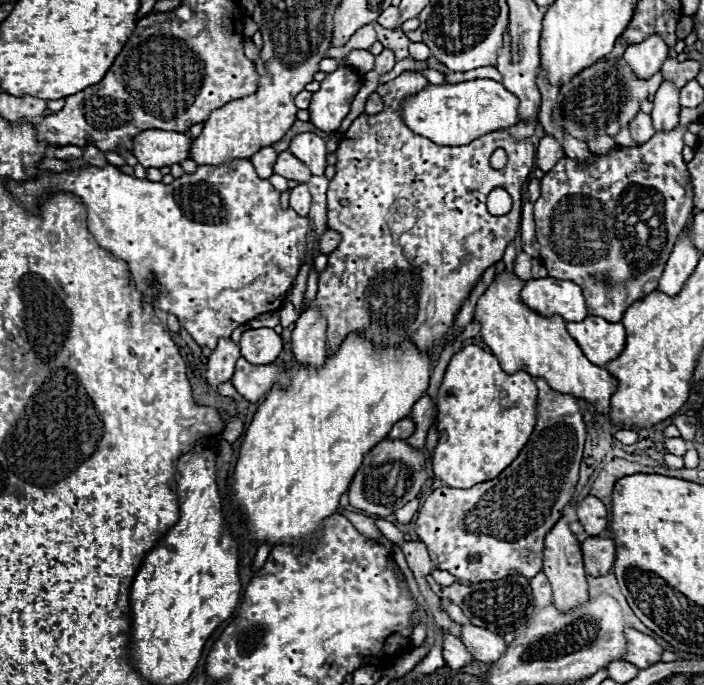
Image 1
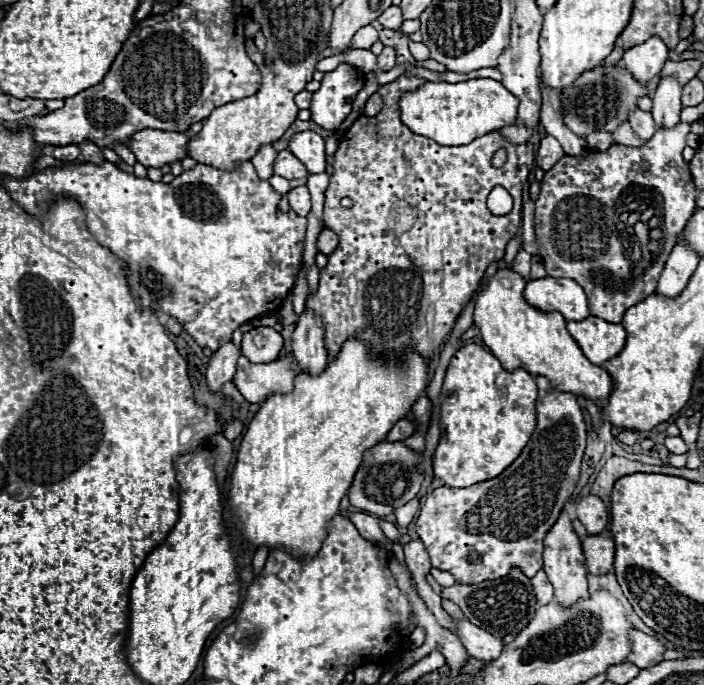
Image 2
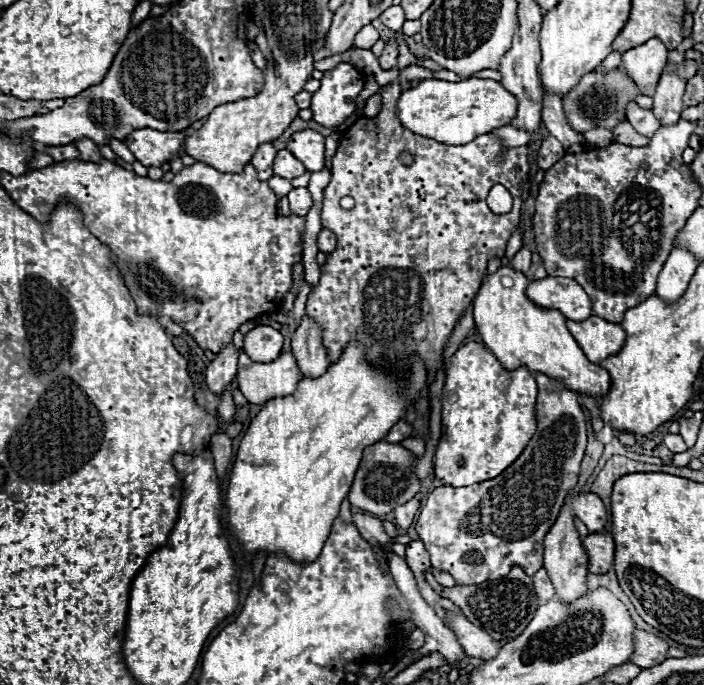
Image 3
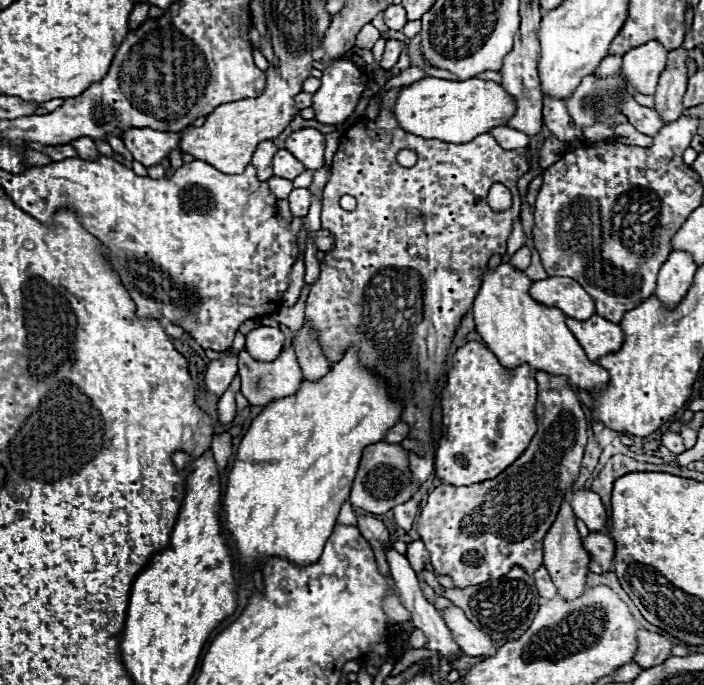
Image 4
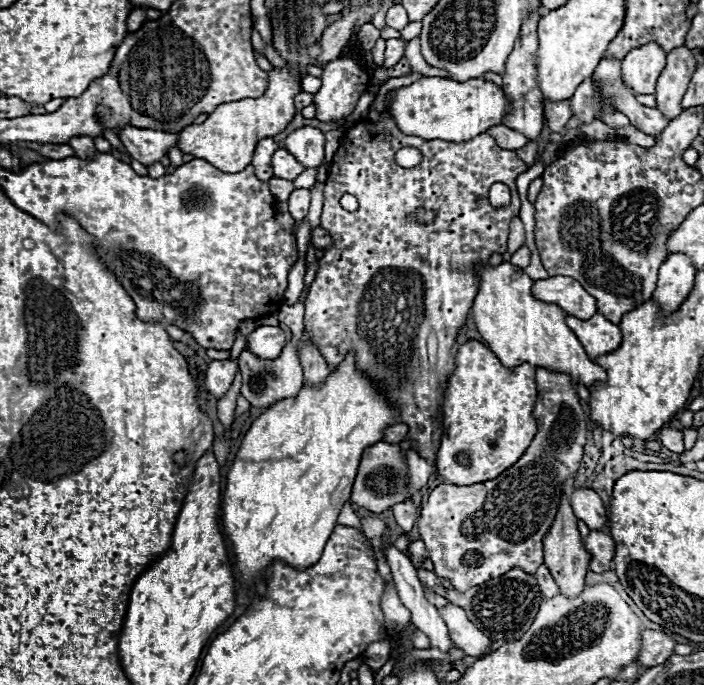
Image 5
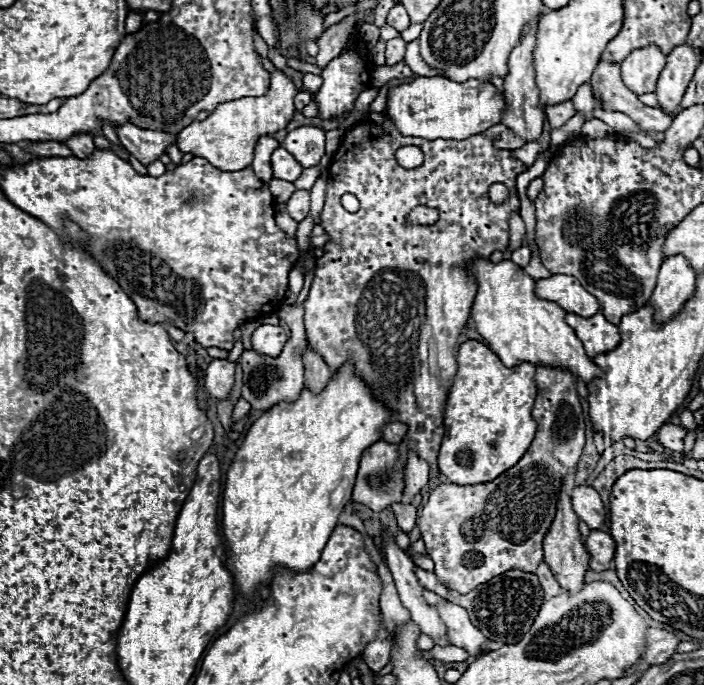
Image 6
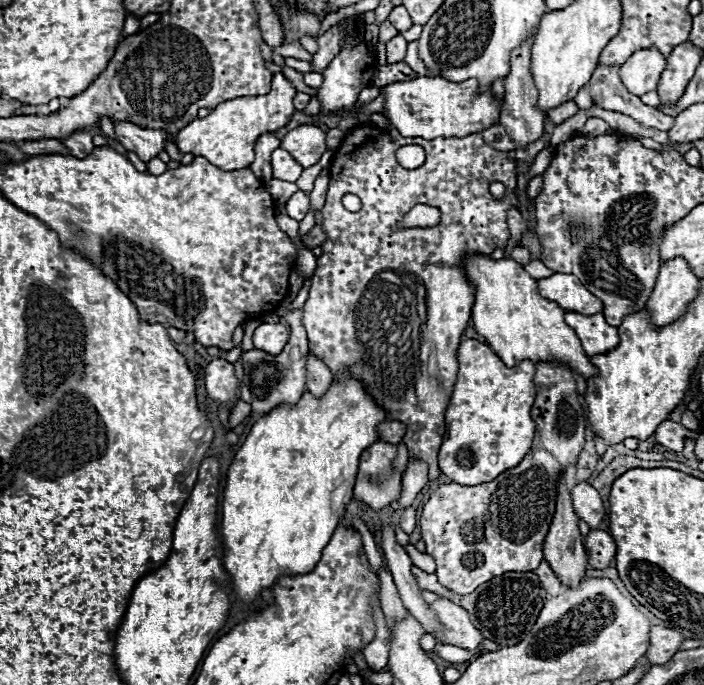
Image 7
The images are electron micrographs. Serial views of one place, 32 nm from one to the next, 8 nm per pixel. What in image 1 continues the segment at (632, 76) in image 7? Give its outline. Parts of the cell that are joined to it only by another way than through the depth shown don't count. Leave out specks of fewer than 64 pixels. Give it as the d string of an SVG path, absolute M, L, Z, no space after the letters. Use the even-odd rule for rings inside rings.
M652 34L642 42L628 46L624 52L624 60L630 64L636 76L648 78L660 70L660 66L668 58L668 50L670 48L664 44L664 40L658 34Z

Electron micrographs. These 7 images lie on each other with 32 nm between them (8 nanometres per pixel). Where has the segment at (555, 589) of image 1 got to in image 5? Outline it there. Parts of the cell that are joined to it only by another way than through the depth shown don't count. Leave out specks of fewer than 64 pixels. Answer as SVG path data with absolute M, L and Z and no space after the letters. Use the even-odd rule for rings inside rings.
M562 496L560 500L560 508L556 514L556 520L552 524L552 528L548 530L548 534L544 536L544 564L548 566L554 582L558 584L560 592L568 598L576 598L582 590L584 590L584 576L588 572L588 564L590 564L590 554L584 550L582 546L582 538L578 534L578 526L576 526L576 516L572 512L572 506L568 502L568 496Z

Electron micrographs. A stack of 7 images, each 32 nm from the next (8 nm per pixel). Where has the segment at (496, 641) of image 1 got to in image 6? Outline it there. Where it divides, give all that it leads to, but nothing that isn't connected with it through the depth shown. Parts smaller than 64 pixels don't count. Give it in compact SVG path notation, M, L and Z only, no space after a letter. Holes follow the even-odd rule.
M444 602L444 604L436 606L436 610L440 612L440 618L444 620L444 624L448 628L448 640L452 646L464 648L470 656L488 652L486 650L488 638L470 622L464 608L460 608L452 602Z

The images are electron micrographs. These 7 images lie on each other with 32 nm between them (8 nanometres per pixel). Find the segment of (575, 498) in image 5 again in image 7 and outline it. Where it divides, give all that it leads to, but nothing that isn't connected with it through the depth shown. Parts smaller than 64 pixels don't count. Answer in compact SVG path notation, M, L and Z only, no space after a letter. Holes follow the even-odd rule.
M580 482L572 488L572 502L574 502L576 514L590 528L598 528L598 524L602 522L606 510L604 510L604 504L600 500L600 494L588 482Z

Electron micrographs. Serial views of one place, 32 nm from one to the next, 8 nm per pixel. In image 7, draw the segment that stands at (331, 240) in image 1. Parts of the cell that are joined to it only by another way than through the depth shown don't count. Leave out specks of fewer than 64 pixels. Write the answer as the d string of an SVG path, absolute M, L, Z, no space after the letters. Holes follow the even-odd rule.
M314 226L314 228L310 230L310 234L306 236L306 244L308 244L308 248L322 246L326 240L328 240L328 236L322 232L322 228L320 228L320 226Z

